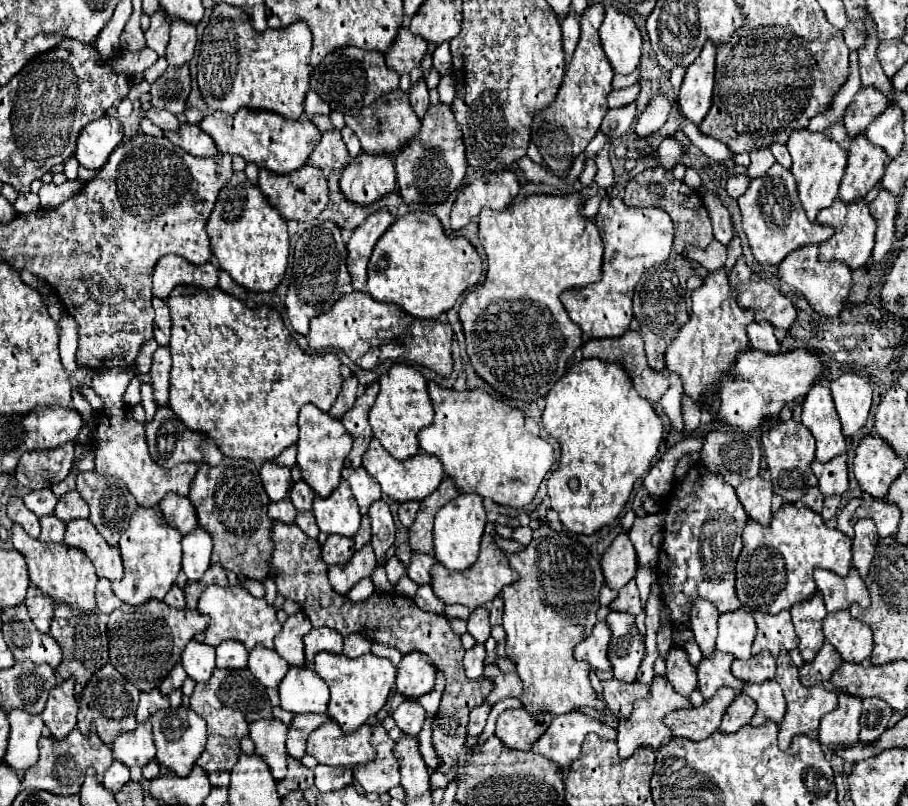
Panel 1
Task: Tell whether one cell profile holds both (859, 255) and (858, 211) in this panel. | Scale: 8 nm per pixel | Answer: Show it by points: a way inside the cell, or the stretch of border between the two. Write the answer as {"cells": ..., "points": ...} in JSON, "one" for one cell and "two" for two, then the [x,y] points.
{"cells":"one","points":[[864,244],[859,229]]}

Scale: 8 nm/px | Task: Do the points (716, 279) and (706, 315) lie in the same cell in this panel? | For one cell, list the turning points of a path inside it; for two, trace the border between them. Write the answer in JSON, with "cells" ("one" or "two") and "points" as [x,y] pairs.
{"cells":"one","points":[[706,292]]}

